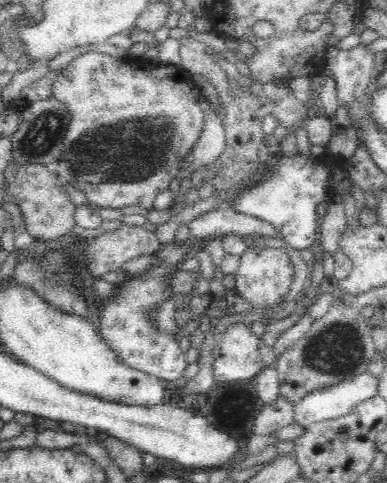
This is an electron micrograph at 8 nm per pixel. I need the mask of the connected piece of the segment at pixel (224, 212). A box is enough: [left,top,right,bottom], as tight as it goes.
[189,206,280,241]

